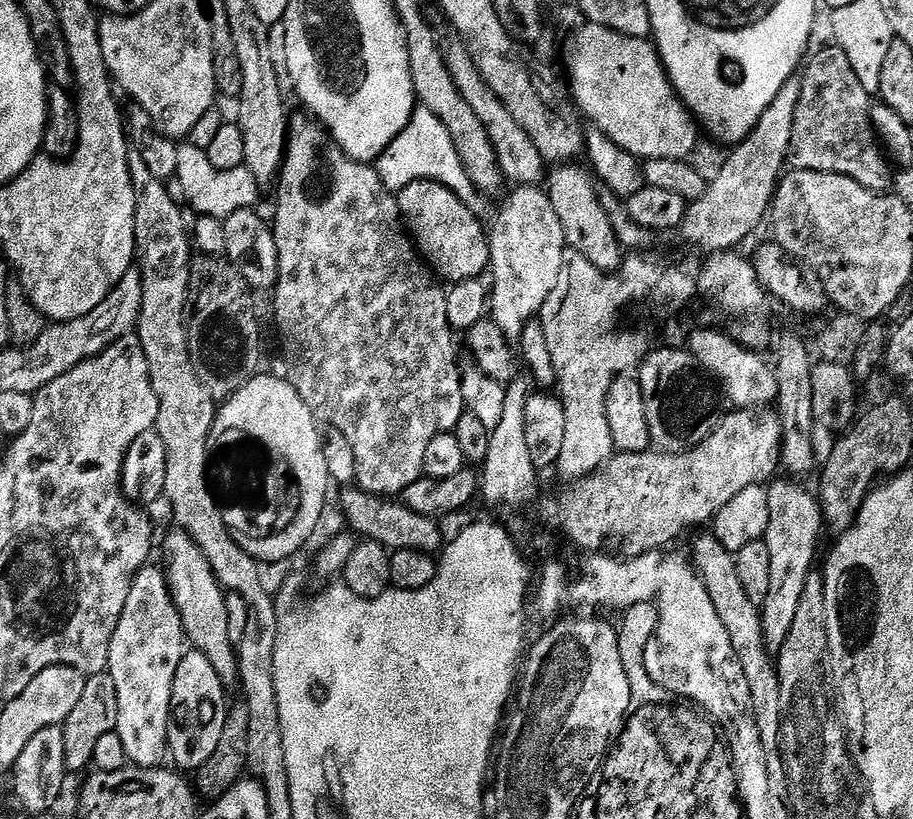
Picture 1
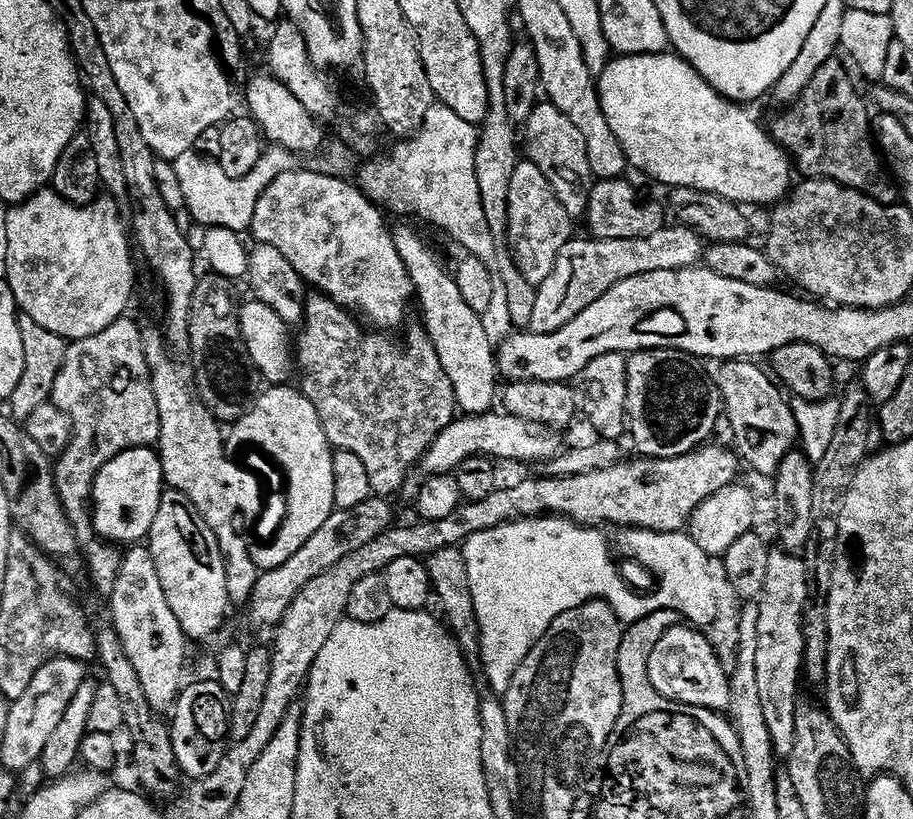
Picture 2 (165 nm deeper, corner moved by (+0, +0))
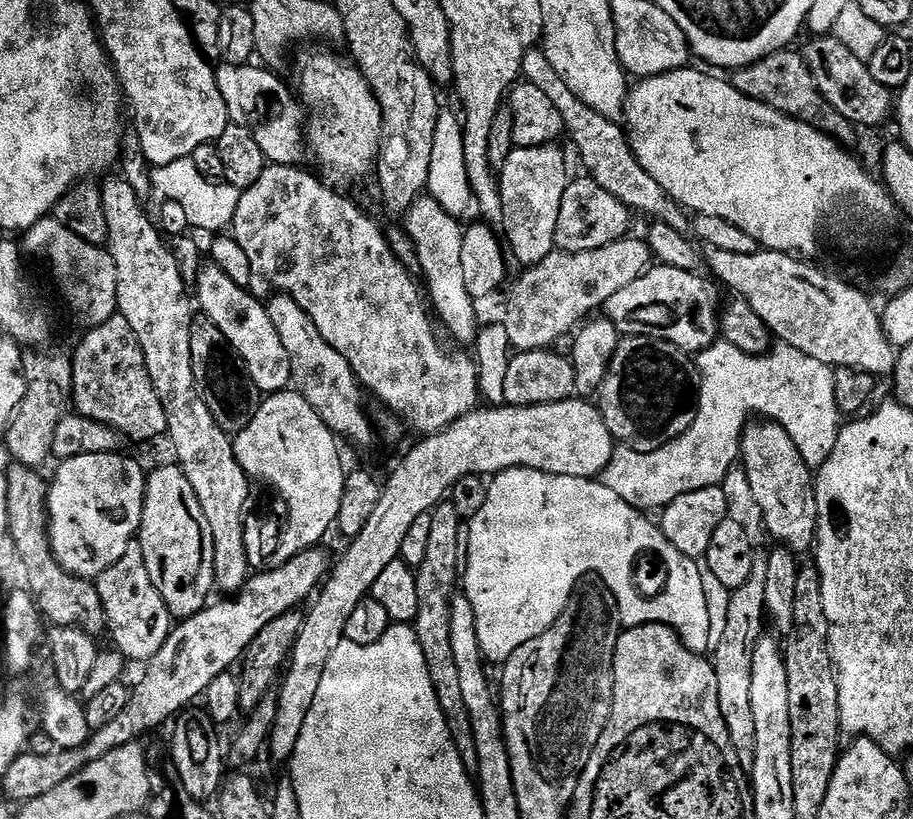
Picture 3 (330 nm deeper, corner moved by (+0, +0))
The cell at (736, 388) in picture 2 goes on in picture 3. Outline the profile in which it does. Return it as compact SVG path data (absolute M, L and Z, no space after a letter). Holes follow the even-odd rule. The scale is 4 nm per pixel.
M756 420L749 423L740 443L741 463L748 480L750 494L762 512L762 518L769 534L779 545L788 547L797 554L808 553L813 549L816 540L818 504L813 469L802 458L794 440L784 427L772 421Z

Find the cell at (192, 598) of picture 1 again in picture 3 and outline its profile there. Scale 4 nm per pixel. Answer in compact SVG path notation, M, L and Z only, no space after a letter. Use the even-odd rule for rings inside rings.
M169 462L147 473L138 543L146 562L146 570L150 570L150 582L154 582L154 590L162 594L162 602L166 602L174 618L187 618L208 607L208 595L216 588L214 537L210 534L210 522L206 522L206 514L202 514L202 506L198 506L194 486L190 486L186 474L175 463Z

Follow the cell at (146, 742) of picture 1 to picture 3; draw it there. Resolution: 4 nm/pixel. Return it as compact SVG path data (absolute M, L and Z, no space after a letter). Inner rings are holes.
M132 543L126 554L122 554L122 558L114 562L114 566L96 577L94 583L108 619L107 635L112 635L112 640L116 643L113 644L115 651L122 653L129 661L152 660L172 633L174 617L166 602L162 602L162 594L154 590L154 582L150 582L150 570L146 570L139 543Z

